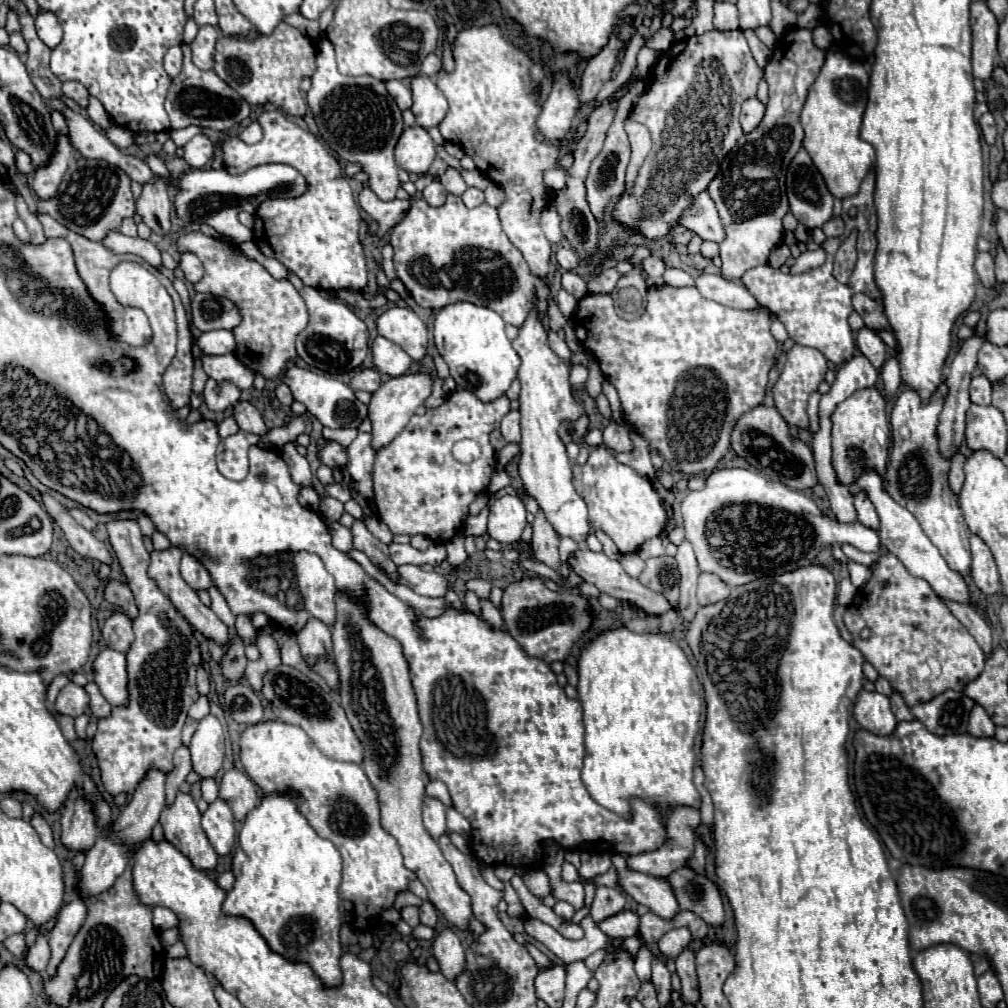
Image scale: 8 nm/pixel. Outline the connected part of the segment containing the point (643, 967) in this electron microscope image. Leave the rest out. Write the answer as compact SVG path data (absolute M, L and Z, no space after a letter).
M647 946L639 948L637 960L635 960L635 972L639 976L641 982L649 982L649 974L651 974L651 952L647 950Z

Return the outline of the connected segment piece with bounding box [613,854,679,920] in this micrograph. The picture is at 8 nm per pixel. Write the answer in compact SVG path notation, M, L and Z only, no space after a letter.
M613 854L613 866L621 874L621 888L629 896L633 896L639 904L647 906L653 914L669 920L675 918L679 904L675 900L675 894L665 878L655 878L649 874L631 872L625 866L625 858L621 854Z

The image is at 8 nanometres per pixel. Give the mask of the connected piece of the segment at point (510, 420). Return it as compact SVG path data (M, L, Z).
M511 410L503 422L501 422L501 434L505 438L505 442L515 442L519 444L521 440L521 432L519 432L519 412L517 410Z

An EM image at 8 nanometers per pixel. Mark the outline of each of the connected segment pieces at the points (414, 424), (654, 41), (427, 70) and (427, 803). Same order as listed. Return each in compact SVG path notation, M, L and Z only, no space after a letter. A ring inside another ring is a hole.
M455 390L439 408L431 408L423 416L413 416L395 440L375 454L373 484L381 522L393 534L423 534L435 544L449 542L461 530L469 514L469 504L489 486L495 470L495 450L489 444L489 434L499 428L507 412L507 396L485 404L469 390ZM463 438L477 440L483 450L481 458L471 464L461 464L451 454L453 444Z
M657 32L651 38L645 38L645 46L661 54L661 52L669 50L669 46L673 46L675 40L677 40L675 32Z
M429 54L421 66L421 72L427 76L435 76L441 70L441 60L435 54Z
M427 794L423 798L423 824L433 838L439 838L447 830L447 826L445 826L445 806L437 798L427 796Z

